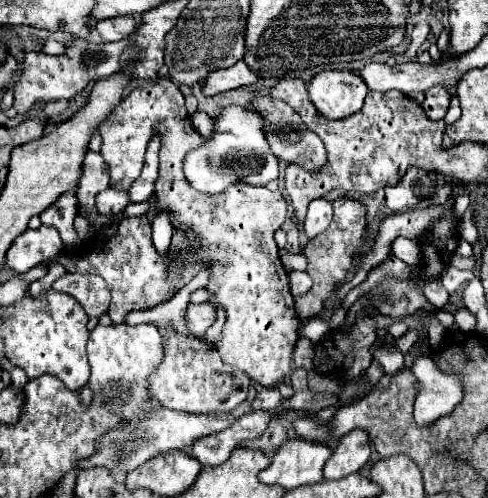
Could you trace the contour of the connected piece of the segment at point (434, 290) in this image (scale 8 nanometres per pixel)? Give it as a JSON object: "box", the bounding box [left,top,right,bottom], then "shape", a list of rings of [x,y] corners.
{"box":[423,279,449,309],"shape":[[[435,279],[435,283],[427,283],[427,287],[423,287],[423,293],[437,309],[441,309],[449,299],[449,293],[443,289],[439,279]]]}

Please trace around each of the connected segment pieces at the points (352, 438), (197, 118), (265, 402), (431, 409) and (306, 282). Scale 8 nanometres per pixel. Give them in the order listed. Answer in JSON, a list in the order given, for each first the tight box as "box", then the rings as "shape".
[{"box":[325,429,371,479],"shape":[[[363,429],[341,437],[331,459],[325,463],[325,479],[343,479],[357,473],[371,457],[371,441]]]},{"box":[191,113,211,137],"shape":[[[195,113],[195,115],[191,117],[191,121],[193,121],[193,127],[195,127],[201,135],[205,135],[205,137],[211,135],[211,117],[209,117],[207,113]]]},{"box":[253,389,283,411],"shape":[[[263,389],[263,391],[255,397],[255,401],[253,401],[253,409],[267,409],[267,411],[273,411],[273,409],[279,407],[281,399],[283,399],[283,397],[279,395],[277,389]]]},{"box":[413,355,461,425],"shape":[[[419,355],[413,361],[413,373],[421,385],[415,399],[415,421],[419,425],[429,425],[449,415],[461,401],[459,375],[443,375],[431,357]]]},{"box":[289,271,311,297],"shape":[[[293,271],[289,273],[289,279],[291,279],[291,293],[295,297],[305,295],[311,289],[311,277],[305,271]]]}]

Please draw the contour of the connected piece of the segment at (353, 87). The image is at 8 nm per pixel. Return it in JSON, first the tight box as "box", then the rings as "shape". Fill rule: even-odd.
{"box":[309,71,367,119],"shape":[[[323,71],[309,83],[317,111],[327,119],[345,119],[363,107],[367,85],[349,71]]]}

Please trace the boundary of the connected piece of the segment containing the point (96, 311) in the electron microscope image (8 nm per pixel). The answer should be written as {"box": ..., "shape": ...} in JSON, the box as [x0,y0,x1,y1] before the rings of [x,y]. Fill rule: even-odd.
{"box":[55,273,111,317],"shape":[[[65,273],[55,281],[55,291],[77,299],[89,317],[101,317],[109,309],[111,293],[105,279],[99,275]]]}

